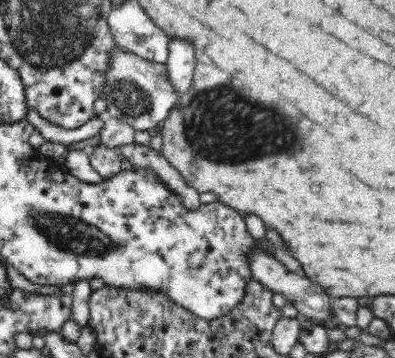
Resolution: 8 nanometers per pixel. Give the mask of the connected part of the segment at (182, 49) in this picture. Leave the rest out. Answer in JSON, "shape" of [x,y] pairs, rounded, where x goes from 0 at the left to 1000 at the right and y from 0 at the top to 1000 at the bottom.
{"shape":[[[430,112],[420,173],[428,226],[448,260],[466,260],[491,215],[494,134],[473,112]]]}

